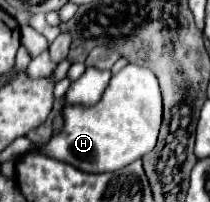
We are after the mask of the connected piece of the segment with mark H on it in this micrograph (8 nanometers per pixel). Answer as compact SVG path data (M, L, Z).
M127 64L111 78L103 98L95 106L67 106L63 130L53 134L41 148L45 154L67 162L81 172L115 172L155 148L161 120L163 100L157 78L145 66Z

